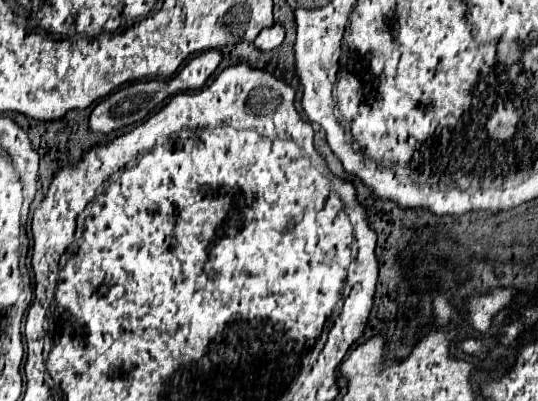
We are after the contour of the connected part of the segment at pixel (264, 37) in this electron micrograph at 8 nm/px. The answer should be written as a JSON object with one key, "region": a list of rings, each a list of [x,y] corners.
{"region":[[[272,26],[268,30],[264,30],[256,40],[254,40],[254,46],[258,50],[272,50],[276,46],[280,46],[284,40],[284,28],[282,26]]]}

